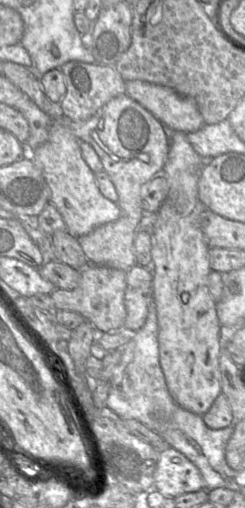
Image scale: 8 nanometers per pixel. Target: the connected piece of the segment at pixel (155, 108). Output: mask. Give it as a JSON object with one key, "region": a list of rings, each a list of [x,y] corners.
{"region":[[[143,80],[126,81],[125,85],[126,94],[146,108],[168,131],[191,133],[205,125],[192,98]]]}

